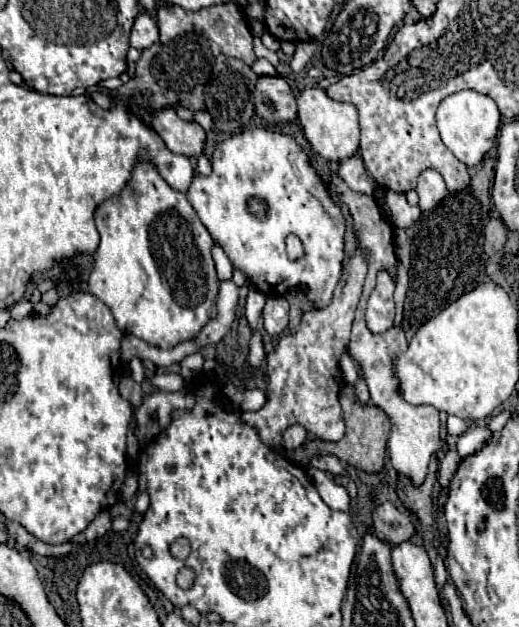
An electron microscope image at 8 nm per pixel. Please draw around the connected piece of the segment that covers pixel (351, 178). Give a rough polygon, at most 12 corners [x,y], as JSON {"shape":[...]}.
{"shape":[[357,153],[339,161],[337,173],[353,191],[373,193]]}

